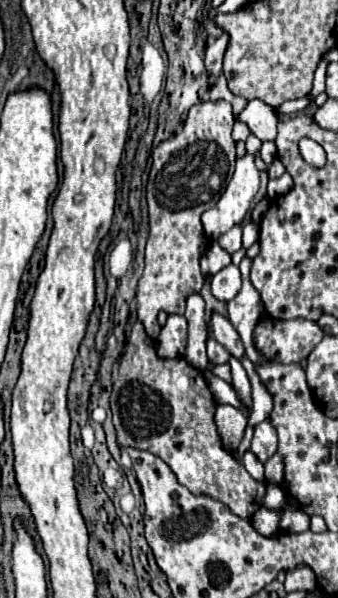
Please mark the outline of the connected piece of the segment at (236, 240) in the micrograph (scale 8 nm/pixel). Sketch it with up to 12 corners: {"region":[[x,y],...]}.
{"region":[[234,225],[218,241],[228,253],[242,249],[242,227]]}

